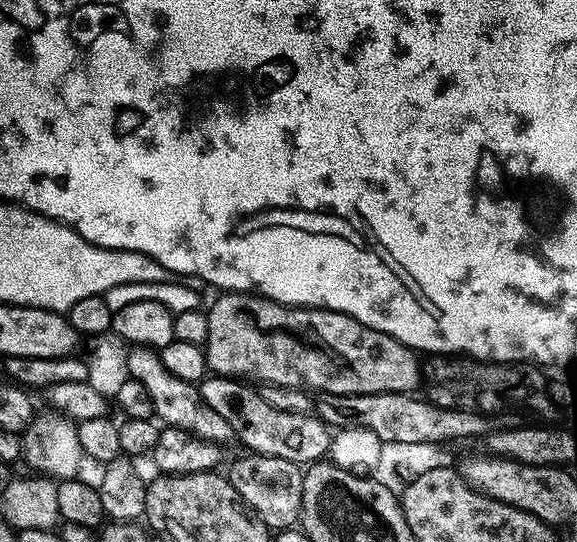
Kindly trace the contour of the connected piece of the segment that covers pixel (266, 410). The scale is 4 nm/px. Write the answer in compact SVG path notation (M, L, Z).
M208 375L197 385L199 397L205 399L205 403L209 403L209 407L213 407L213 411L217 411L217 415L221 415L221 419L225 419L225 423L229 423L234 440L236 442L239 440L247 448L244 450L261 457L276 457L277 459L285 459L296 463L315 462L328 452L328 426L322 423L315 415L278 410L277 407L270 406L269 403L265 402L259 392L254 388L251 390L247 385L250 384L234 377L221 377L218 375Z

